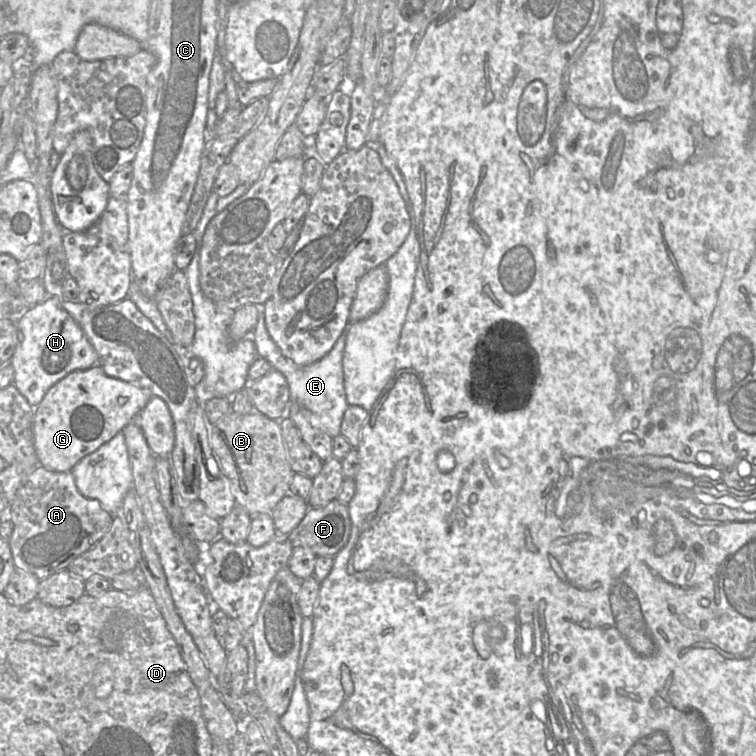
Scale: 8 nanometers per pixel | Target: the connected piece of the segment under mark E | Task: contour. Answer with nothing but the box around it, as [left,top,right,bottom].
[253,305,349,437]

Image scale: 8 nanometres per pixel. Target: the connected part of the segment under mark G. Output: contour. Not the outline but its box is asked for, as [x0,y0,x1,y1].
[33,363,150,471]

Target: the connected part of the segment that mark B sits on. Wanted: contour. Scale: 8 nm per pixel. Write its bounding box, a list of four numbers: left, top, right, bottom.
[210,409,295,516]

